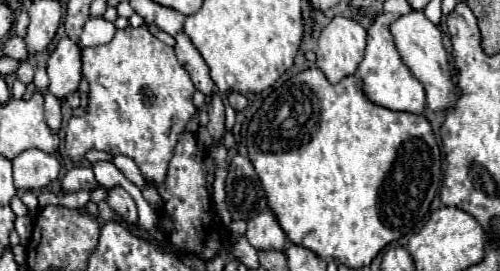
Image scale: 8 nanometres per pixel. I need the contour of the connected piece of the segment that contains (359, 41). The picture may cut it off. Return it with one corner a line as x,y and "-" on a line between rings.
335,16
321,32
317,40
317,66
325,78
335,84
341,78
355,74
363,60
367,44
365,28
351,18

